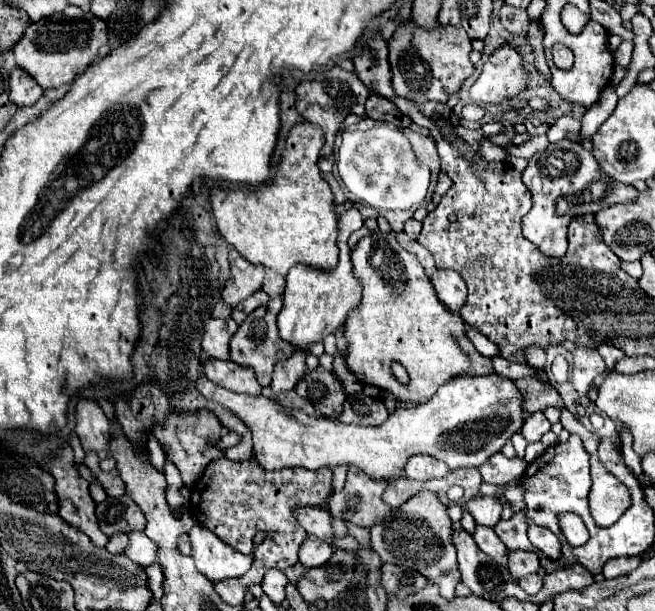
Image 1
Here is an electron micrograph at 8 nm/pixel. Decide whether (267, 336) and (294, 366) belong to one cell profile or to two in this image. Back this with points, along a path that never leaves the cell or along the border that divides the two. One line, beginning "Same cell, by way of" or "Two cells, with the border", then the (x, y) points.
Two cells, with the border (268, 390), (271, 384), (272, 372), (274, 366), (276, 365), (276, 362), (289, 358), (295, 351)

